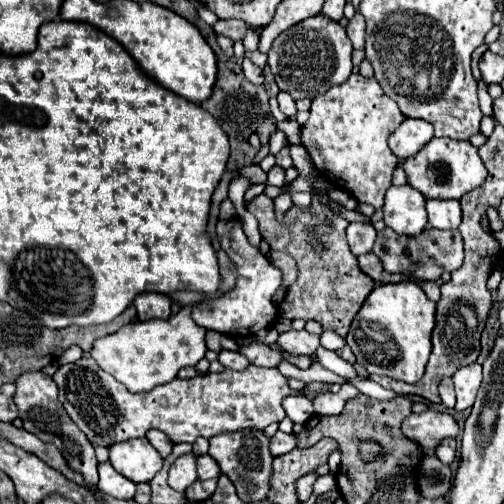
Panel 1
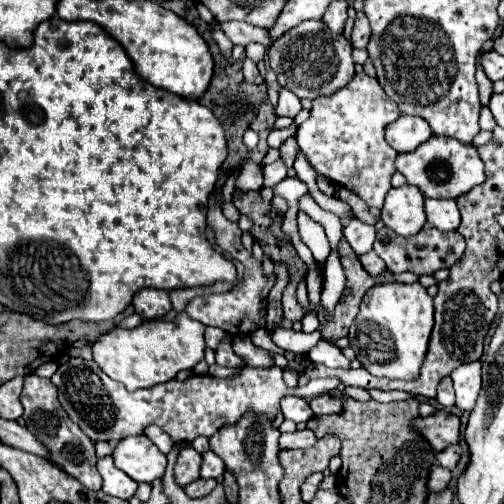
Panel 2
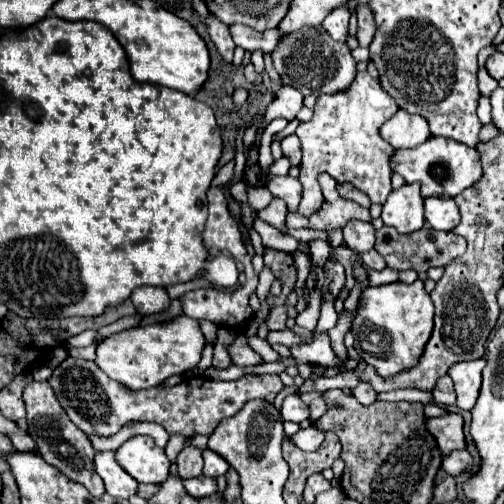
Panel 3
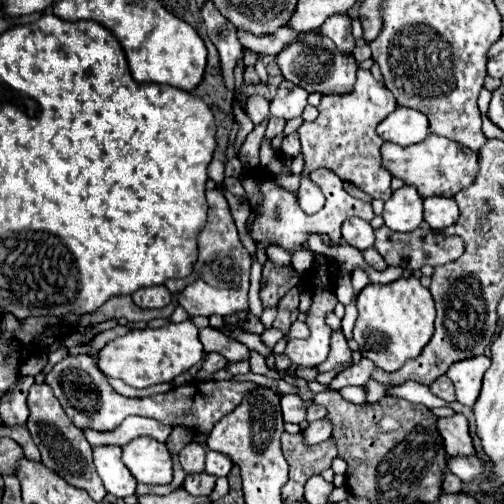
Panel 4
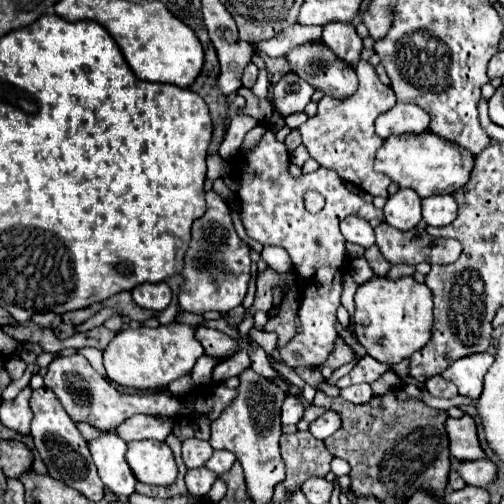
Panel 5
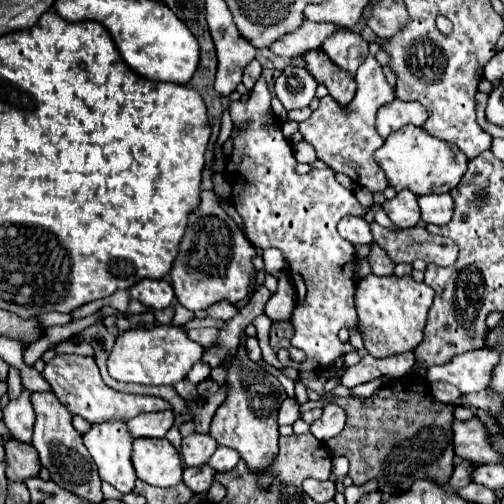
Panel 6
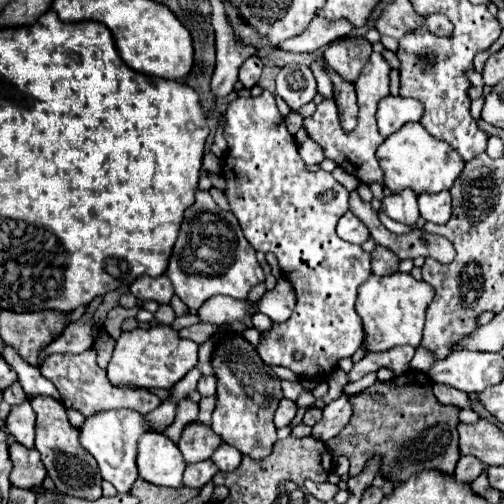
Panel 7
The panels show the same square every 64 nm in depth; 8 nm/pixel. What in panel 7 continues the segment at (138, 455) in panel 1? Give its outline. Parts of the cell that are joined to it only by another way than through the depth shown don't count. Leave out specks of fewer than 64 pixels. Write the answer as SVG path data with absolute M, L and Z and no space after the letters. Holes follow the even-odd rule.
M146 432L138 444L138 474L156 486L182 486L182 472L186 462L178 446L158 432Z

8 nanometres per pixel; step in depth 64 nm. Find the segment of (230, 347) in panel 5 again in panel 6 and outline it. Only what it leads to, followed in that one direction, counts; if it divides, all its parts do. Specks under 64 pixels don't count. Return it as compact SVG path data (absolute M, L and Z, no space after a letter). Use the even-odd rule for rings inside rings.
M198 328L198 330L190 330L188 336L194 342L202 344L204 348L212 348L216 344L216 340L218 340L218 328Z

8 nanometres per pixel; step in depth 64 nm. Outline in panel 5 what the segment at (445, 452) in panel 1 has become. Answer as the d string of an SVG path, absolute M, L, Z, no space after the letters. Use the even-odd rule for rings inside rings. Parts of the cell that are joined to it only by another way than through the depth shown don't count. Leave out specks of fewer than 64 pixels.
M486 458L480 460L462 460L456 468L456 472L464 478L470 486L486 486L496 478L496 466L488 462Z

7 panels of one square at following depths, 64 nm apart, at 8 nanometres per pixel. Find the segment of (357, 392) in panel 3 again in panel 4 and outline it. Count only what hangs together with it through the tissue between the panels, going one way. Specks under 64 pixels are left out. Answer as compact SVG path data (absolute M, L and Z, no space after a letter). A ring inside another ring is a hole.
M368 380L366 384L364 384L364 392L366 392L366 402L368 404L372 404L372 402L378 402L384 394L386 394L386 386L382 386L382 384L378 384L376 380Z

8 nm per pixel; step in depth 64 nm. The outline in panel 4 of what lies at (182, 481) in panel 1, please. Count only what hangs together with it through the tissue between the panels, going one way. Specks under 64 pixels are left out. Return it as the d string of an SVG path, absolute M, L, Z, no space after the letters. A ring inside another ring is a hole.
M190 442L184 446L178 454L178 460L182 464L182 470L186 474L198 474L204 472L204 458L206 458L206 448L200 446L198 442Z

